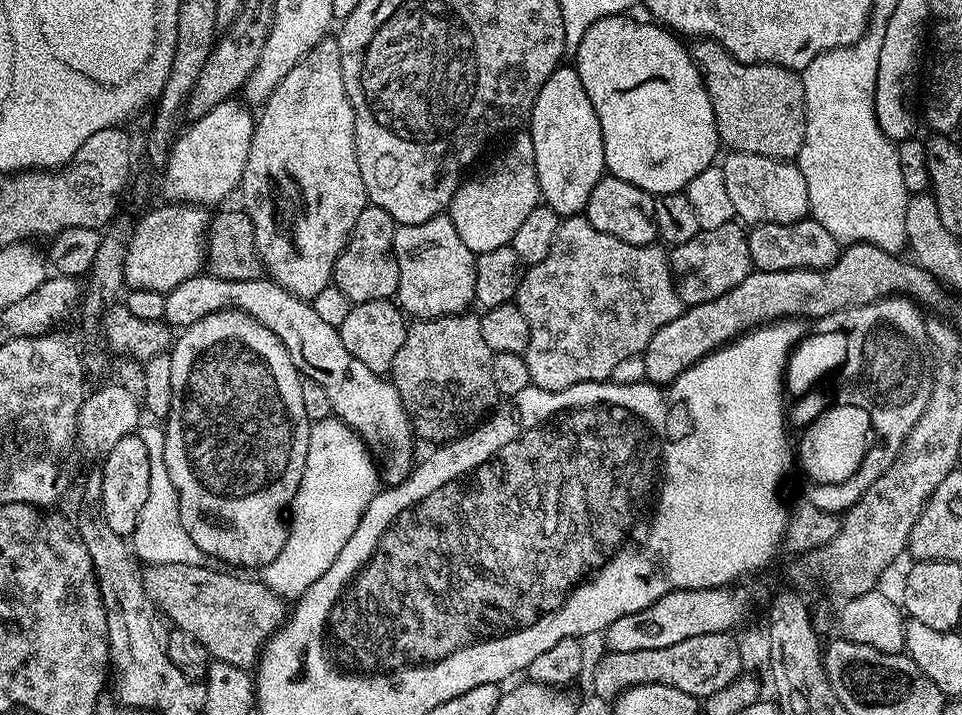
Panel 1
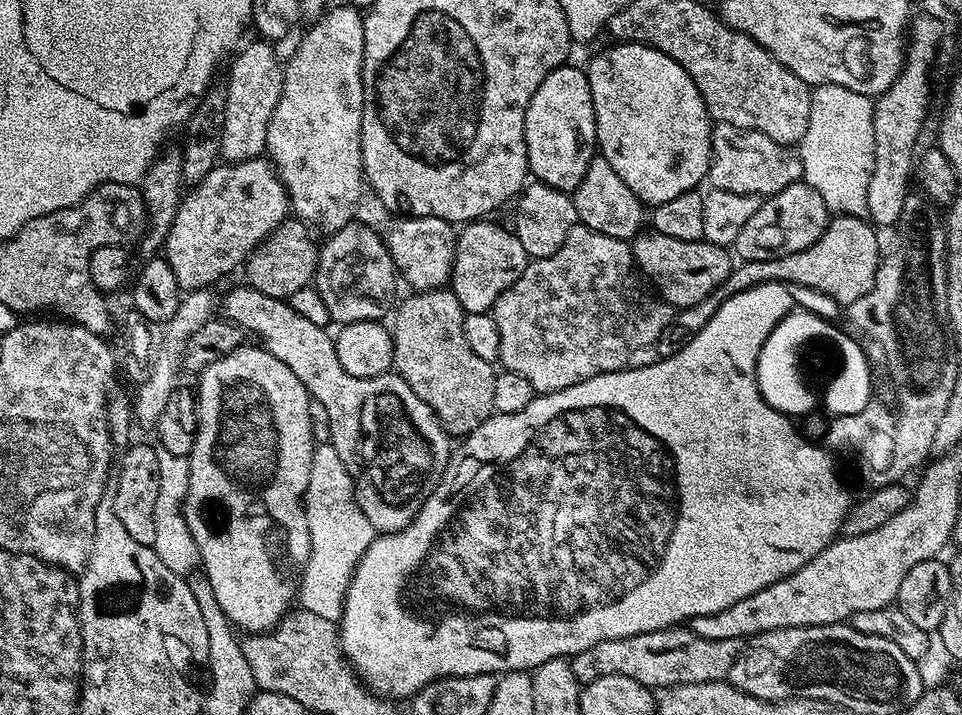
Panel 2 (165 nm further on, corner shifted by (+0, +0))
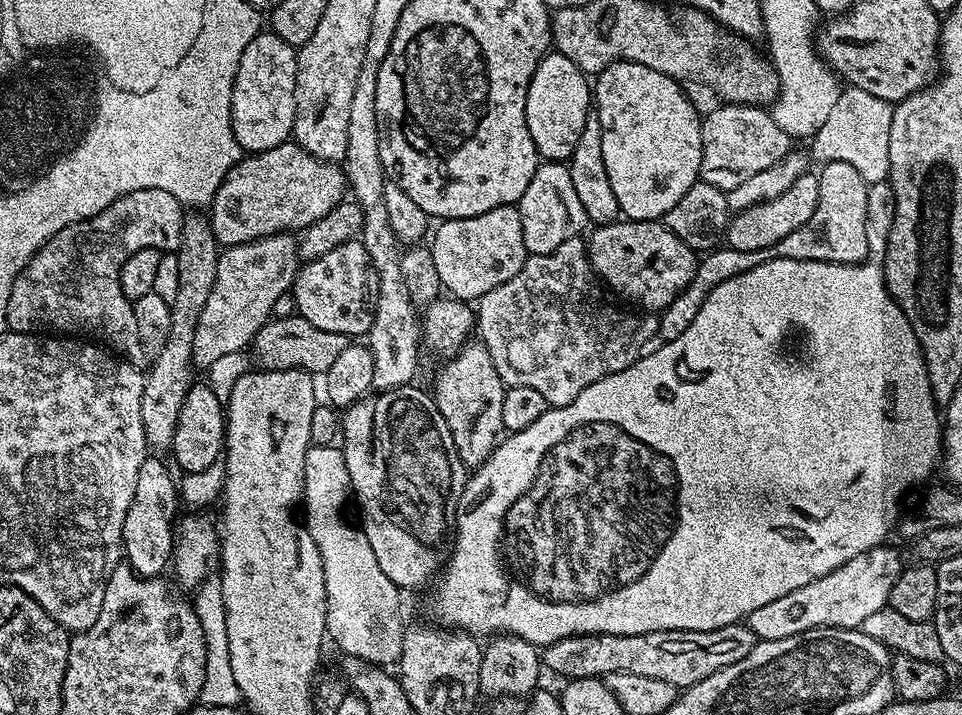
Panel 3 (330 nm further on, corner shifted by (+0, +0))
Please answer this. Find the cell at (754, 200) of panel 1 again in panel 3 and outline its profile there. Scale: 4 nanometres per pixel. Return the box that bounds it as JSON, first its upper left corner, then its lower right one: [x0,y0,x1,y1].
[699,102,794,193]

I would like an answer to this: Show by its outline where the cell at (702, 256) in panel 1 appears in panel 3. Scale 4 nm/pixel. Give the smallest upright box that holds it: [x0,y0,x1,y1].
[586,218,697,313]

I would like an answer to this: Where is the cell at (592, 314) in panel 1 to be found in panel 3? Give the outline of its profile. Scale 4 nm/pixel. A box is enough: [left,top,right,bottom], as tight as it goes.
[474,238,659,410]

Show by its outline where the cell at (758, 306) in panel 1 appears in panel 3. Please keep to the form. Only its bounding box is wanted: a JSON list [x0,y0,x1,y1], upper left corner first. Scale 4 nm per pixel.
[659,161,869,341]

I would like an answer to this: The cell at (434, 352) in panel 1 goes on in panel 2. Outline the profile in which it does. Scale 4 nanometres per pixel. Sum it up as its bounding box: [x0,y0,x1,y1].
[390,287,497,438]

